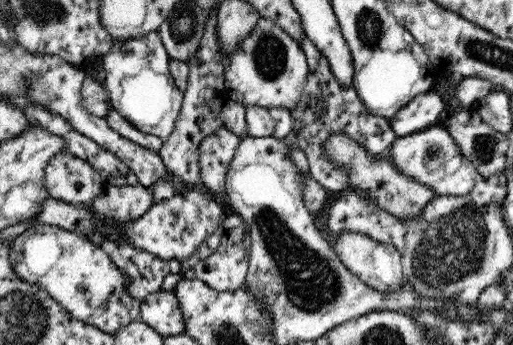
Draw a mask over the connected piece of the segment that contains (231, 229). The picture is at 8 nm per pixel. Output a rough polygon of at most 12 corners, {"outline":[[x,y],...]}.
{"outline":[[239,215],[221,224],[218,249],[194,266],[219,292],[241,288],[250,232]]}

